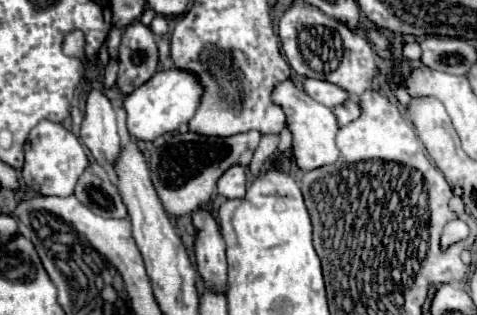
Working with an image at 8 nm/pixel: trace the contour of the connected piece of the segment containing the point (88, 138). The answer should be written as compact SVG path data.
M91 90L87 96L85 116L81 122L81 140L97 162L115 164L115 158L121 150L115 110L107 96L99 90Z

